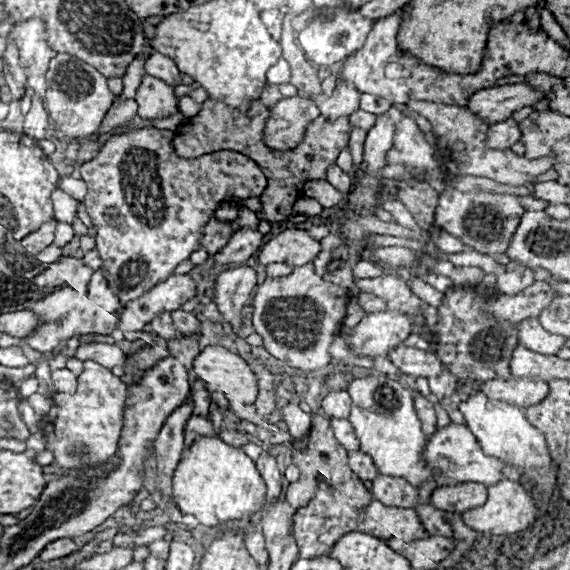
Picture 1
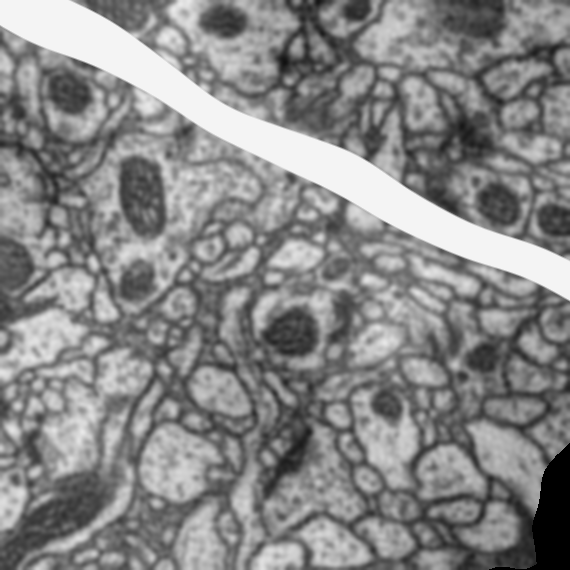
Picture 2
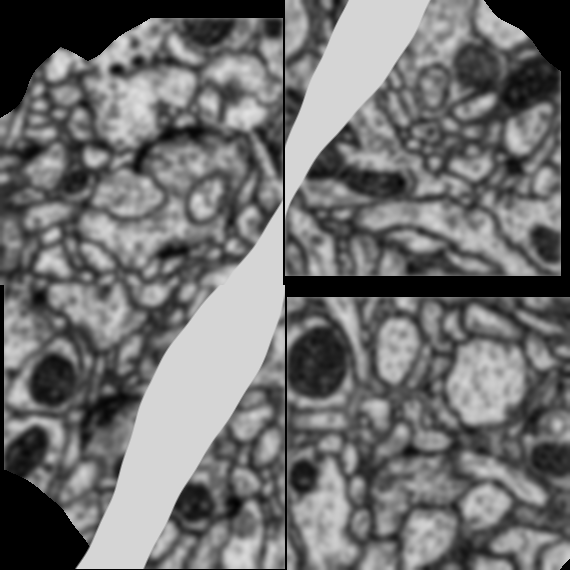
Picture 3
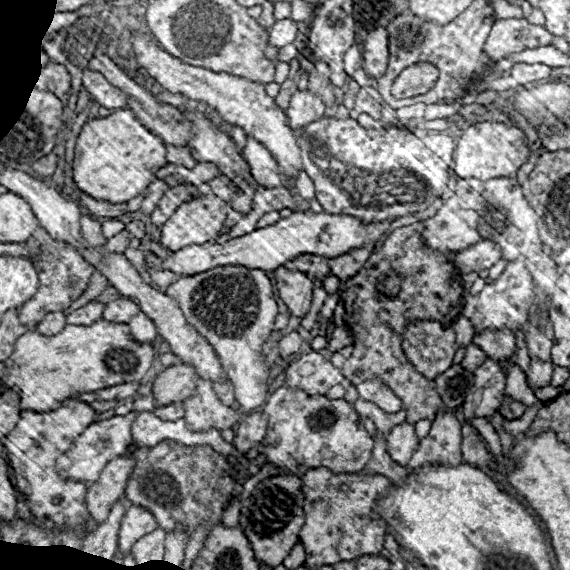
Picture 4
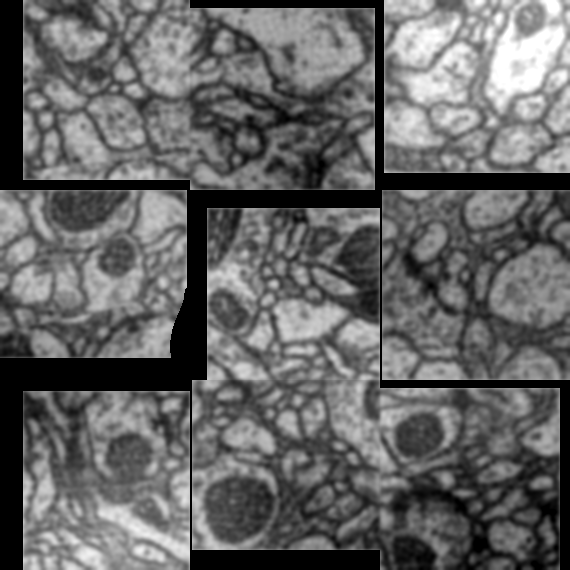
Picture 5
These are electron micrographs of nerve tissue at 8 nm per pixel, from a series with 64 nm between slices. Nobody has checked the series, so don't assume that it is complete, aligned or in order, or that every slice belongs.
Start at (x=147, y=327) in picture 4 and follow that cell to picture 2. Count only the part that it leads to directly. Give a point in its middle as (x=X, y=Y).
(x=338, y=415)

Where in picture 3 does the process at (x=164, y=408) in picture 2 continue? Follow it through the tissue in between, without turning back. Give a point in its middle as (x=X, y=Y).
(x=476, y=320)

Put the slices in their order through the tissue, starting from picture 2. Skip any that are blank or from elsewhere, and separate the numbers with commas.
2, 1, 5, 3, 4

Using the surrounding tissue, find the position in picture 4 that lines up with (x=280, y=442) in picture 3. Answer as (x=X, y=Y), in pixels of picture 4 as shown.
(x=164, y=375)

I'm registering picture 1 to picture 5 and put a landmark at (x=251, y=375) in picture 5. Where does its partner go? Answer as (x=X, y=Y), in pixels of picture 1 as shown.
(x=141, y=367)

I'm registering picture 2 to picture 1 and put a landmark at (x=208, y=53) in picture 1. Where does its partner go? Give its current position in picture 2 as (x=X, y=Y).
(x=223, y=34)

